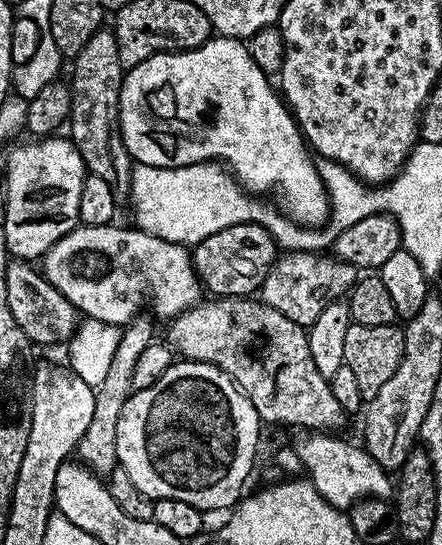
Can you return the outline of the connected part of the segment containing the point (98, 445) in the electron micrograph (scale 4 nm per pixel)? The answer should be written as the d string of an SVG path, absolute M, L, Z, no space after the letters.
M146 315L136 316L130 324L120 331L117 351L113 354L113 362L109 365L106 377L102 379L99 387L95 388L93 418L85 429L85 434L81 434L77 456L96 474L114 472L119 462L117 458L117 421L120 420L121 410L133 391L133 370L137 368L137 358L141 358L145 346L149 346L156 339L154 324L156 321L150 315L147 315L148 317Z

